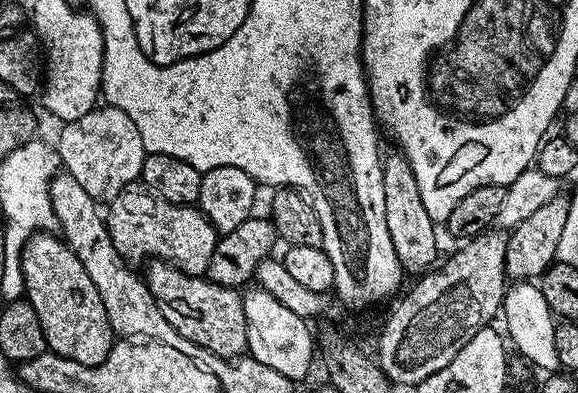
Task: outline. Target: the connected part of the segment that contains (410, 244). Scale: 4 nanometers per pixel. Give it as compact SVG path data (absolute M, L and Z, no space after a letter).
M399 152L383 159L382 188L386 192L386 228L390 228L390 240L394 240L394 252L405 275L423 275L433 269L436 258L437 223L432 221L426 204L422 204L422 192L418 192L418 180L414 180L414 168Z

